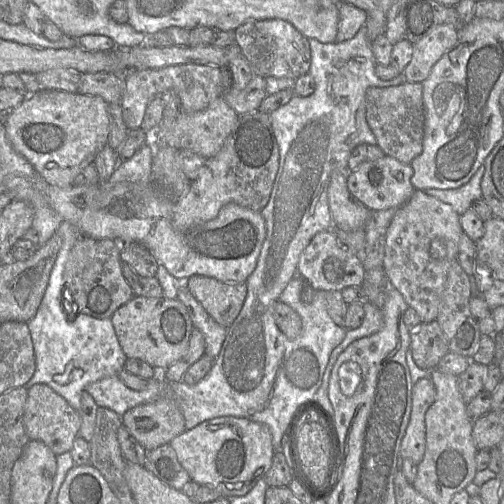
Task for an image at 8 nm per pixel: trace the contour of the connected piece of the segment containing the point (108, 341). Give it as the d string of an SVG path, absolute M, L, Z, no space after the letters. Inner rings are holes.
M62 221L56 233L62 237L62 245L40 306L34 317L27 322L34 346L36 369L25 386L29 389L35 384L47 384L79 411L81 395L87 385L106 377L118 376L128 358L110 318L95 318L79 312L72 315L76 307L63 308L65 265L71 248L81 234L68 221Z

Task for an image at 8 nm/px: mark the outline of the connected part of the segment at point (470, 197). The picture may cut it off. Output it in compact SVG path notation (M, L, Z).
M482 164L473 177L464 185L453 189L426 189L428 195L434 196L440 201L449 204L459 215L472 209L472 203L482 198L481 180L485 172Z

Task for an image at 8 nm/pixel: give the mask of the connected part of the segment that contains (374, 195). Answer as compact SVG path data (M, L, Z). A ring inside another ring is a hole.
M388 155L374 161L364 161L355 170L350 171L347 187L350 193L371 211L398 208L405 204L414 193L411 183L414 170Z

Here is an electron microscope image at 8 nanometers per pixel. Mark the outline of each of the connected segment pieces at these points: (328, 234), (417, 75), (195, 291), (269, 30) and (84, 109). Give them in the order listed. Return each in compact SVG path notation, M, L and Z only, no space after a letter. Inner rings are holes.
M334 229L319 232L312 238L300 255L297 272L315 291L342 291L350 286L361 286L365 280L360 260L340 242Z
M451 25L435 27L427 36L414 44L412 59L405 67L403 77L410 83L422 83L433 66L458 41L459 33Z
M192 275L184 284L220 325L229 327L238 316L246 294L246 282L222 282L215 278Z
M281 19L249 20L235 29L235 42L250 64L254 76L298 79L309 72L311 50L308 38Z
M40 89L9 112L4 127L14 149L23 155L50 184L74 185L85 166L108 144L109 103L101 96Z

